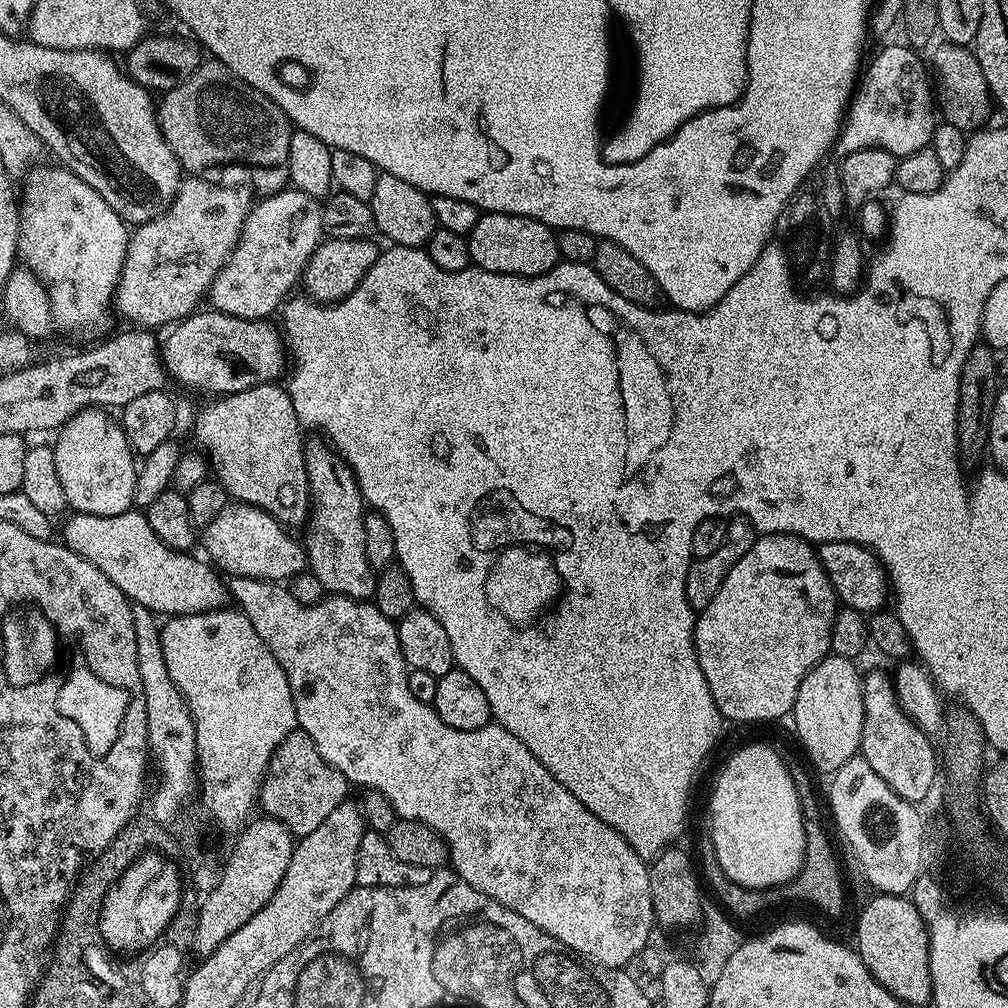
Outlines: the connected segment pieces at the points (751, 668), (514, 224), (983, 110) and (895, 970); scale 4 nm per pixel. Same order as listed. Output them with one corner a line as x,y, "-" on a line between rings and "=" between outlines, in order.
764,534
756,539
754,546
734,562
730,574
726,574
726,582
718,586
714,602
695,617
696,657
721,717
740,724
787,717
802,678
829,655
832,623
837,611
836,591
830,586
830,578
826,578
826,570
822,570
816,548
809,541
786,534
=
485,212
467,237
472,263
482,270
511,276
541,276
560,260
556,232
534,218
=
944,41
930,58
932,85
936,108
943,123
973,132
987,125
993,99
986,76
979,65
975,51
968,46
=
876,894
873,897
873,900
861,910
860,917
856,920
854,947
872,977
882,986
886,986
886,990
894,994
894,998
898,998
906,1006
927,1005
932,998
932,975
928,961
928,926
924,922
924,913
916,909
915,903
907,895

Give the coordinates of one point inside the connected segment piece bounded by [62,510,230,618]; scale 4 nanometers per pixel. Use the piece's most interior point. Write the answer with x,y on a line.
169,583

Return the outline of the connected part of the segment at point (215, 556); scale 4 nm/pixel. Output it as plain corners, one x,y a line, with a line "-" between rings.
232,502
203,525
202,544
204,540
211,563
223,573
228,572
229,577
287,582
308,568
308,555
303,543
288,536
288,532
289,529
279,524
269,512
249,504

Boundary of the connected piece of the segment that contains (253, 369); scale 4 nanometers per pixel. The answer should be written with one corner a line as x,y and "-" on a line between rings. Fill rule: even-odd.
197,310
167,329
162,359
165,372
173,381
216,392
212,394
227,394
270,384
285,375
286,341
277,325
275,328
268,324
272,322
267,319
243,320
225,312
207,311

